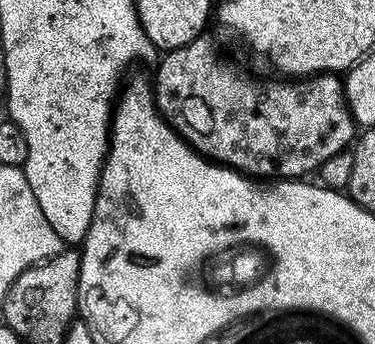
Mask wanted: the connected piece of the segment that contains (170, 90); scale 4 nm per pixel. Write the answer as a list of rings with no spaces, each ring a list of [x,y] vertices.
[[[201,36],[185,46],[174,46],[167,51],[168,54],[156,66],[156,78],[154,77],[154,93],[156,96],[156,108],[168,122],[168,125],[188,143],[192,149],[203,154],[205,158],[230,166],[239,170],[241,174],[247,174],[249,178],[257,180],[300,180],[305,176],[312,176],[319,171],[330,156],[338,156],[345,153],[353,145],[358,134],[358,123],[348,109],[348,101],[344,99],[344,83],[335,73],[314,74],[300,76],[295,80],[282,80],[286,82],[263,82],[260,78],[251,78],[244,70],[231,66],[228,62],[216,58],[216,50],[207,42],[207,37]]]

